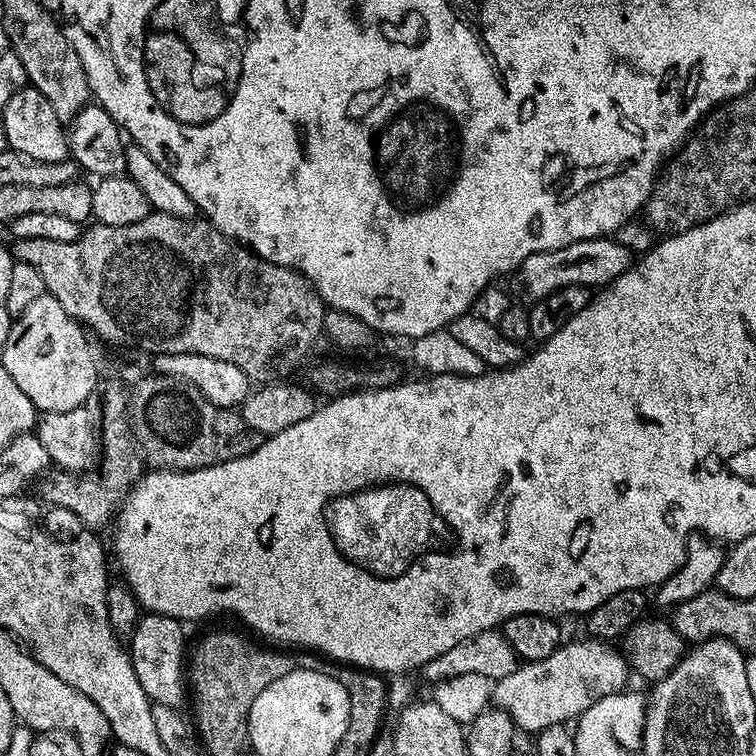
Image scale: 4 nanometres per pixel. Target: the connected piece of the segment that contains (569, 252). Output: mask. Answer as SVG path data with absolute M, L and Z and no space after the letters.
M599 236L593 240L570 242L570 246L562 246L558 250L546 250L538 254L530 254L511 273L512 292L520 302L535 302L554 294L554 290L562 290L566 286L583 284L589 290L611 285L634 263L634 253L626 246L618 246L615 239Z

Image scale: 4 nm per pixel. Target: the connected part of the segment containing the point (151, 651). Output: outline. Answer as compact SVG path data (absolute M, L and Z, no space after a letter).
M141 615L130 637L130 659L142 690L146 690L153 704L180 708L184 700L186 684L186 652L184 656L184 632L181 621L169 616Z

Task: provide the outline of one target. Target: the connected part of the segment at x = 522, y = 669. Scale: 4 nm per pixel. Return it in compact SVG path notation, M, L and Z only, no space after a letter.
M584 638L584 641L576 640L573 644L561 643L560 647L554 650L554 654L550 654L550 658L521 663L510 674L506 674L506 678L495 681L495 707L510 714L510 718L521 733L539 734L555 724L567 725L575 721L594 702L615 692L625 691L627 684L624 683L627 682L628 676L630 677L628 662L617 649L615 652L612 648L615 647L611 643L595 638Z

